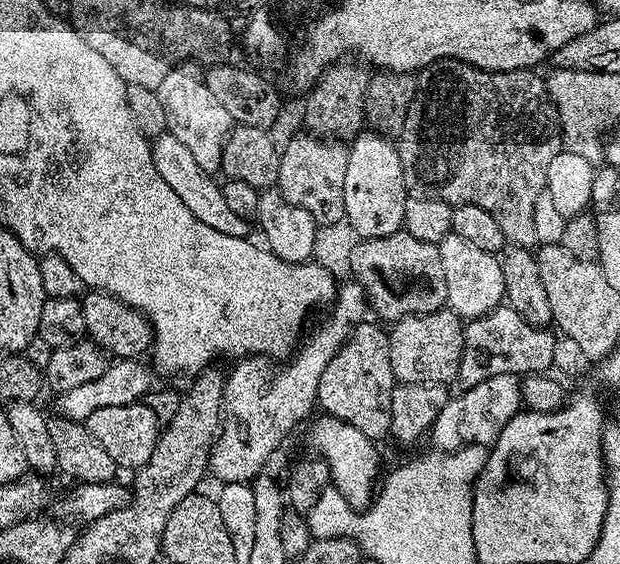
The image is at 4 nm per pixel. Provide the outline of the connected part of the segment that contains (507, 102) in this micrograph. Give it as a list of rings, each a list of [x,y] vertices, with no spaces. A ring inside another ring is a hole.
[[[444,58],[419,71],[416,95],[406,112],[406,124],[398,136],[404,177],[417,191],[449,206],[478,204],[494,216],[502,228],[505,243],[513,246],[537,245],[534,236],[534,200],[546,190],[546,168],[562,149],[560,119],[548,97],[545,79],[531,69],[494,72]]]

